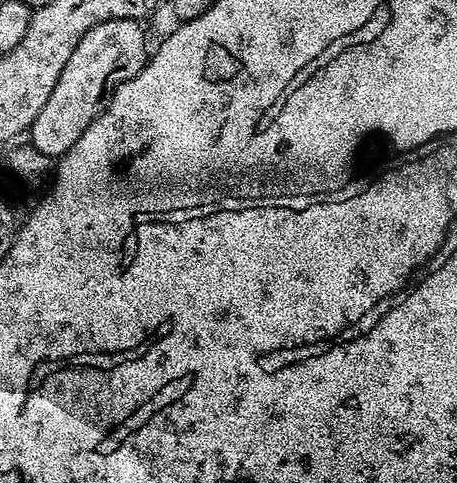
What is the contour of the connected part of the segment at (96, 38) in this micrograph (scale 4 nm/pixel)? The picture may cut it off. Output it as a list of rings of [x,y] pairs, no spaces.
[[[110,19],[93,25],[77,49],[65,61],[65,69],[45,107],[29,130],[30,144],[50,159],[58,159],[76,144],[85,129],[107,107],[112,93],[127,80],[131,80],[144,67],[149,58],[147,39],[138,22],[133,19]]]

